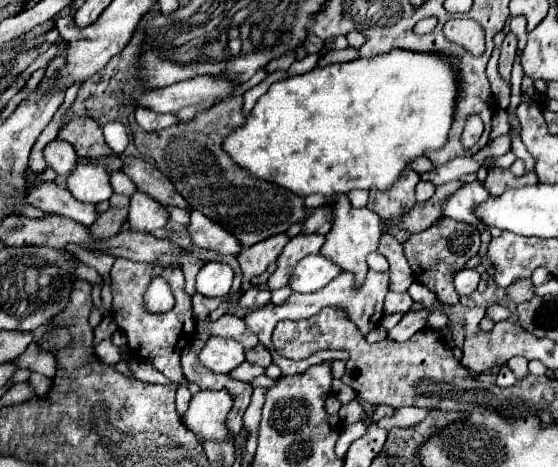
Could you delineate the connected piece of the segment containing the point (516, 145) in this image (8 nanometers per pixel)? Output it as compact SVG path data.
M513 134L513 136L511 136L511 152L525 162L525 168L527 168L527 170L533 170L533 168L535 168L535 162L533 162L533 158L529 156L529 152L525 150L519 134Z

